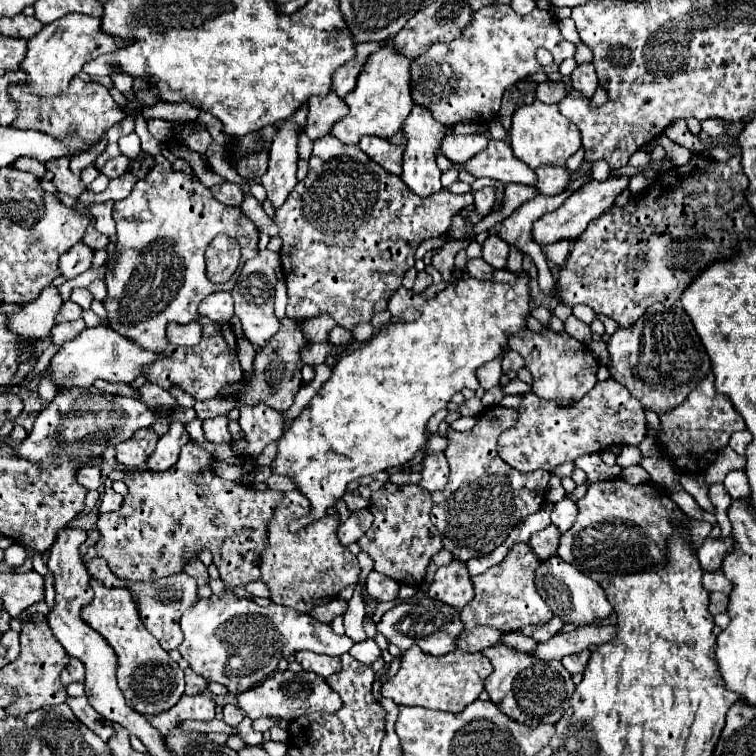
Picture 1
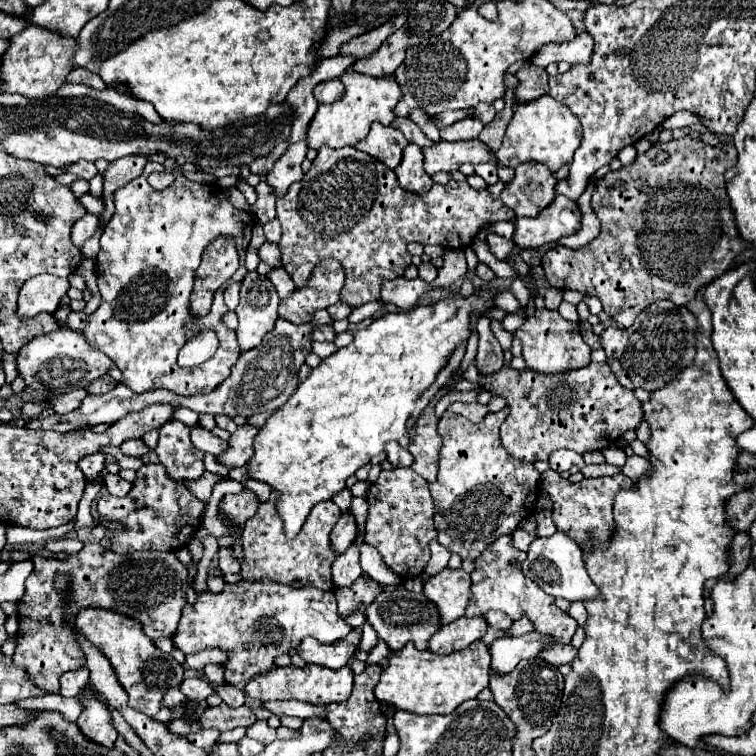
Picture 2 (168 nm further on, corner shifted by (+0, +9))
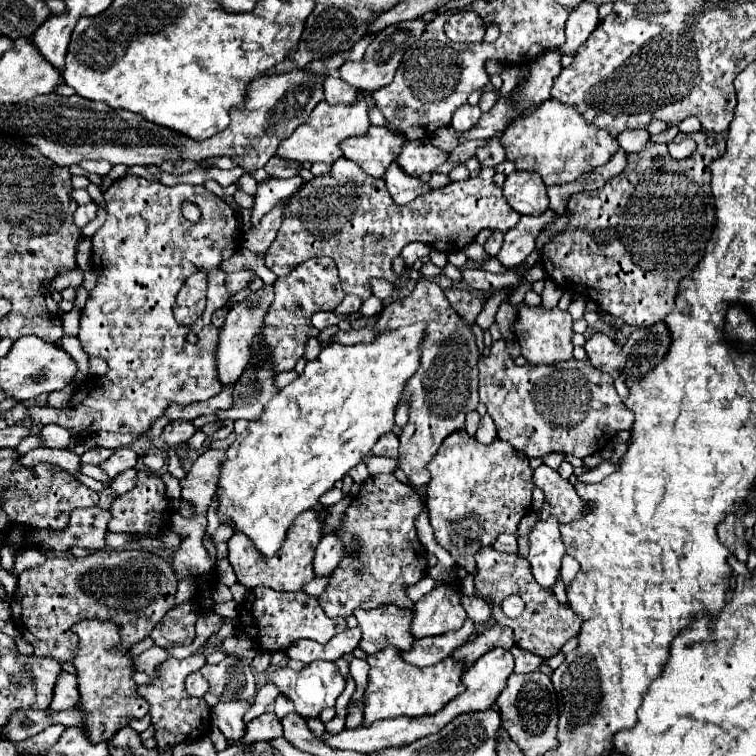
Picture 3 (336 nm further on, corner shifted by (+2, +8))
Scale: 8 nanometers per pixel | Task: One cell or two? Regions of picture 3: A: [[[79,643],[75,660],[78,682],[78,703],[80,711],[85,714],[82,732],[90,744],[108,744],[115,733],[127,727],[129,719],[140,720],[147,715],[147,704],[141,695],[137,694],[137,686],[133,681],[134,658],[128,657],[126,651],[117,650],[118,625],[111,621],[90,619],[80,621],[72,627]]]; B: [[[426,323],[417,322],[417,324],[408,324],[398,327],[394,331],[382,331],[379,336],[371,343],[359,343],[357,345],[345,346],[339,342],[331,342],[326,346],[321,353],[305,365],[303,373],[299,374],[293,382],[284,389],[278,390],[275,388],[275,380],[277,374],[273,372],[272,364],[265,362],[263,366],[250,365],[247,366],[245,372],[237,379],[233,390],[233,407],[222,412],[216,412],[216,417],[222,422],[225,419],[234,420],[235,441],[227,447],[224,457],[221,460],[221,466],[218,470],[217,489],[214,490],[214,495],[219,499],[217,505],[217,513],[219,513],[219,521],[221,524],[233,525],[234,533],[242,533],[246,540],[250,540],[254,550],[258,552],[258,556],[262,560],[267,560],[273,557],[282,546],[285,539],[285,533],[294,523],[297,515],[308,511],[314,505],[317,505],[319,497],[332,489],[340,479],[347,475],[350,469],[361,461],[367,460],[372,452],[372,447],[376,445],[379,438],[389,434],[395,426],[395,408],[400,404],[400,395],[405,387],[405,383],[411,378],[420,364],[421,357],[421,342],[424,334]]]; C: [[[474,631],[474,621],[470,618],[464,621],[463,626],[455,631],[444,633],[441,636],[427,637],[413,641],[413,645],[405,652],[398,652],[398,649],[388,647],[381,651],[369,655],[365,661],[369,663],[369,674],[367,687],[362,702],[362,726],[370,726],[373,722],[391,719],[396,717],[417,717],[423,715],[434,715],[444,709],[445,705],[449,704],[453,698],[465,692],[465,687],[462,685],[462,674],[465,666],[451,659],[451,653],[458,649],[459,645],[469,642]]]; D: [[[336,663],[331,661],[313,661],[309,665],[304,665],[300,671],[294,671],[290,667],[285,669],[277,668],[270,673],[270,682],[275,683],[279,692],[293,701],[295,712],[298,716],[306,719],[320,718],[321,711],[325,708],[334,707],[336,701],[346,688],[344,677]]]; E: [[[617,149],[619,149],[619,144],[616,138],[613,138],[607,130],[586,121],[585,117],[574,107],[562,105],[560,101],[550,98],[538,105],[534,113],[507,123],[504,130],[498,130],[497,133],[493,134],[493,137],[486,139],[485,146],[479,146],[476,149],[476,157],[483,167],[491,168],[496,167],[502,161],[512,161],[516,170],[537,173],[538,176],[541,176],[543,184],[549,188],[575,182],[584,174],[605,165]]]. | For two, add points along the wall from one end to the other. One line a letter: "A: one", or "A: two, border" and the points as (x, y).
A: one
B: two, border (278, 390), (268, 401), (259, 416), (252, 419), (239, 418), (234, 420)
C: two, border (401, 652), (400, 657), (403, 660), (416, 666), (429, 666), (446, 656), (450, 656)
D: one
E: two, border (504, 130), (501, 141), (505, 148), (506, 159)

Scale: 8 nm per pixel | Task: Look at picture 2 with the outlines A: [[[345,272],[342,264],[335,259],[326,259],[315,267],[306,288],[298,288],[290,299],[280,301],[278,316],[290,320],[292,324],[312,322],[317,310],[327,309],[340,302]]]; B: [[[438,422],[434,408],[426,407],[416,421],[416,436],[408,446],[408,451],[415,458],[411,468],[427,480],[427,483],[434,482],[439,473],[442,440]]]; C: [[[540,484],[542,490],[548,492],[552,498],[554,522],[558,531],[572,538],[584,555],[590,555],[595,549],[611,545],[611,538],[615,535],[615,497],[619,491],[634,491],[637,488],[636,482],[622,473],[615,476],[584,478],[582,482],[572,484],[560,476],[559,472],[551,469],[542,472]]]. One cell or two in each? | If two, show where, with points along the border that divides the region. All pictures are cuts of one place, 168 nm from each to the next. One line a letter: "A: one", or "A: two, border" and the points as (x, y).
A: one
B: one
C: one

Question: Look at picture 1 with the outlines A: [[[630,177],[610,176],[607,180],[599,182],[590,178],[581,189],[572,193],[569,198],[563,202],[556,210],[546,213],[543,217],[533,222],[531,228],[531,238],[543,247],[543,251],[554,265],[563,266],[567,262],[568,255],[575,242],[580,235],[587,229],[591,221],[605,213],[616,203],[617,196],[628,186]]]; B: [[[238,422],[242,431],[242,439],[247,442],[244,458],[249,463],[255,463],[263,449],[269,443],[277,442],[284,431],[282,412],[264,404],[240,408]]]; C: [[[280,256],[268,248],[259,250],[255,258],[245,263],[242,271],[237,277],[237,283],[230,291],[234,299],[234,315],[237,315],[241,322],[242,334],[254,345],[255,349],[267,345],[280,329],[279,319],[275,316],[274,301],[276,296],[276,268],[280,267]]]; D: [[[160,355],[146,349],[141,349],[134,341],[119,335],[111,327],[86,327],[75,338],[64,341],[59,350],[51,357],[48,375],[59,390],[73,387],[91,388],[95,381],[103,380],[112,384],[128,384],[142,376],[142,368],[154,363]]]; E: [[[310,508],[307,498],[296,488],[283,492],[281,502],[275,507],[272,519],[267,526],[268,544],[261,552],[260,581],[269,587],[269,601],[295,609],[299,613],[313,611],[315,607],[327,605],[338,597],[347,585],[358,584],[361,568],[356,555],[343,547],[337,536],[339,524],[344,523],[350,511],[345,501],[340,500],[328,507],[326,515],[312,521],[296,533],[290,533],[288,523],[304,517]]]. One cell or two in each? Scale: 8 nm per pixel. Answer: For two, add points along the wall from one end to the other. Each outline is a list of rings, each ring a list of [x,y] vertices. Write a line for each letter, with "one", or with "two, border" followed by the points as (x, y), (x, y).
A: two, border (572, 242), (562, 238), (543, 247)
B: one
C: one
D: one
E: one

